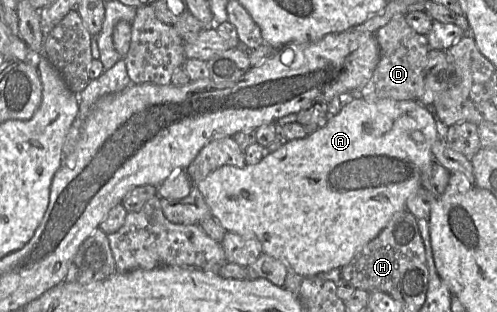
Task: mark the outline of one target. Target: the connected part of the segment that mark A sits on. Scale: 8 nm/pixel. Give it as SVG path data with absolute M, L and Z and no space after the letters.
M360 97L344 104L338 114L329 117L322 129L308 134L304 138L288 141L278 150L267 154L258 164L246 165L243 168L222 166L210 173L197 186L211 213L227 231L244 237L256 238L261 243L263 254L281 261L287 270L293 270L302 276L315 276L320 272L327 272L335 268L341 269L348 264L367 243L385 228L396 212L406 209L409 196L422 186L422 174L435 162L432 145L438 139L437 119L426 106L418 101L398 101L386 98L366 100Z

